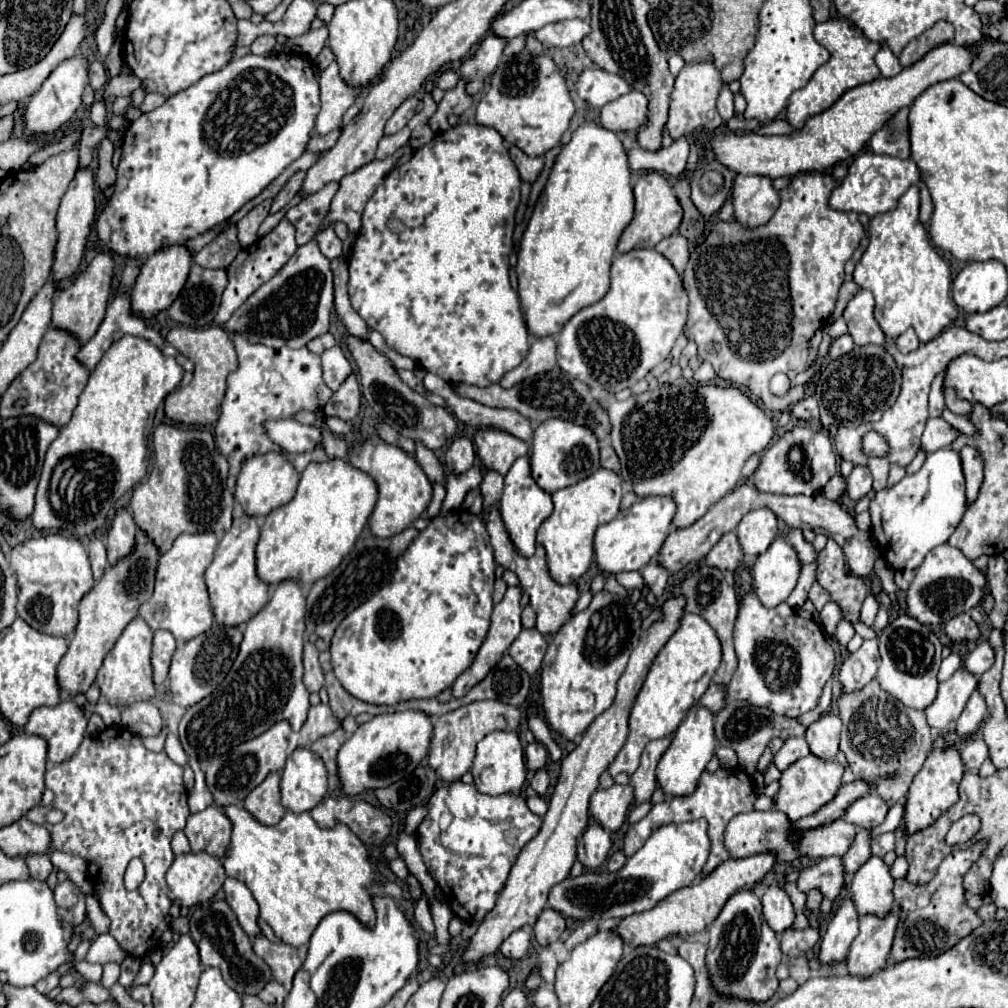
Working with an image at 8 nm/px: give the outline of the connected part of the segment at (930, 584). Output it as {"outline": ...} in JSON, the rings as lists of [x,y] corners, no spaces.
{"outline":[[[942,544],[934,548],[916,570],[916,578],[906,592],[908,614],[922,624],[946,624],[954,616],[980,606],[986,596],[986,586],[986,576],[974,568],[974,564],[958,548]]]}

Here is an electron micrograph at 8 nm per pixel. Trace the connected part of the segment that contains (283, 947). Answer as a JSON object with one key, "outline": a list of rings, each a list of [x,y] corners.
{"outline":[[[256,936],[252,940],[252,944],[254,944],[254,952],[260,958],[264,958],[264,962],[272,968],[272,976],[276,978],[276,982],[290,988],[294,974],[302,968],[302,962],[296,954],[296,948],[288,946],[288,944],[270,942],[264,936]]]}

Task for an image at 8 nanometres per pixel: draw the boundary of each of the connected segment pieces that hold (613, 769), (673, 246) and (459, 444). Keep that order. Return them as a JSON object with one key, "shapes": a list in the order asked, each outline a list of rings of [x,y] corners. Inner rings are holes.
{"shapes":[[[[686,612],[682,616],[680,628],[658,652],[646,676],[646,682],[634,702],[634,708],[630,714],[628,740],[624,748],[620,750],[620,754],[616,756],[616,760],[608,768],[612,776],[620,772],[634,774],[636,768],[640,766],[640,754],[644,746],[652,740],[672,734],[680,726],[680,720],[684,720],[684,712],[688,712],[688,708],[692,708],[692,704],[700,700],[700,696],[706,692],[708,684],[712,682],[712,676],[720,664],[720,658],[722,658],[722,648],[720,648],[720,640],[716,632],[710,628],[710,624],[702,616]]],[[[674,232],[672,236],[668,236],[660,244],[656,244],[654,250],[670,260],[670,264],[676,268],[680,278],[684,276],[684,268],[688,264],[688,242],[684,240],[684,236]]],[[[458,436],[452,440],[450,448],[446,450],[446,456],[444,456],[444,462],[446,462],[446,468],[456,472],[456,474],[462,474],[466,472],[472,464],[474,464],[474,444],[470,438],[466,436]]]]}

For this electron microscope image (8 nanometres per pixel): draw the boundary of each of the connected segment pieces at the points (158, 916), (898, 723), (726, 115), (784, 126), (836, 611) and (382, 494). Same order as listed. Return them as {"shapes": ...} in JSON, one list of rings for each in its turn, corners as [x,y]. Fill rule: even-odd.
{"shapes":[[[[106,728],[104,732],[96,736],[86,736],[80,748],[76,750],[76,754],[68,762],[54,764],[46,772],[46,778],[44,778],[46,788],[50,788],[56,798],[52,806],[36,806],[26,814],[28,820],[50,830],[54,850],[76,854],[86,862],[94,892],[98,894],[98,900],[100,900],[100,908],[110,918],[110,934],[116,938],[120,948],[128,956],[134,956],[134,958],[144,958],[152,948],[156,948],[160,942],[160,934],[172,922],[172,916],[170,916],[172,900],[168,898],[168,886],[164,876],[174,860],[170,840],[172,840],[172,834],[178,830],[176,826],[178,818],[170,816],[170,812],[160,816],[160,812],[166,810],[164,804],[168,804],[170,798],[174,798],[172,790],[176,792],[182,790],[182,794],[186,794],[184,782],[174,784],[176,778],[182,778],[182,766],[174,764],[164,752],[158,752],[158,754],[150,752],[142,744],[142,738],[134,736],[126,728]],[[50,808],[58,808],[64,812],[64,820],[60,824],[46,822],[46,814]],[[132,858],[140,858],[144,862],[146,878],[136,890],[130,892],[124,888],[122,878]]],[[[878,680],[866,684],[860,692],[852,692],[852,696],[840,694],[836,698],[836,710],[842,720],[840,750],[844,752],[854,776],[874,782],[876,792],[888,802],[904,798],[912,778],[922,768],[934,744],[924,712],[908,708],[894,696],[888,696]],[[888,772],[896,772],[898,776],[888,780]]],[[[724,86],[724,88],[722,88],[722,92],[720,92],[720,96],[718,96],[718,112],[720,112],[722,120],[724,120],[724,124],[722,124],[722,130],[726,130],[726,122],[728,122],[730,118],[734,118],[732,92],[728,90],[728,86]]],[[[776,118],[770,124],[760,126],[760,130],[758,130],[758,134],[766,134],[766,136],[772,136],[772,134],[788,134],[788,132],[792,132],[792,128],[790,128],[790,124],[784,118]]],[[[828,602],[824,606],[824,610],[820,612],[820,626],[822,630],[826,632],[826,636],[834,638],[836,634],[836,624],[842,620],[842,614],[840,614],[840,608],[834,604],[834,602]]],[[[358,442],[352,444],[348,458],[354,468],[366,472],[376,480],[378,486],[378,500],[374,506],[374,512],[370,516],[370,532],[378,538],[390,538],[394,534],[400,534],[406,530],[428,506],[432,498],[432,486],[422,468],[414,458],[410,458],[402,448],[390,446],[386,442]]]]}

